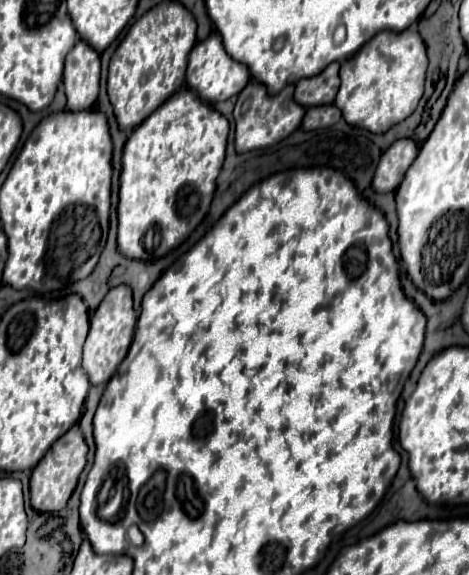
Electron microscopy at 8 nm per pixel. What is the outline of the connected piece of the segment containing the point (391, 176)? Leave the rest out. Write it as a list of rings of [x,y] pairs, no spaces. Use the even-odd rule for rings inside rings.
[[[402,137],[398,141],[394,141],[380,157],[374,179],[372,179],[372,187],[378,193],[386,193],[386,191],[394,191],[398,187],[398,183],[402,181],[402,175],[406,173],[406,167],[410,167],[410,163],[414,161],[414,155],[418,153],[418,145],[414,139],[410,137]]]

